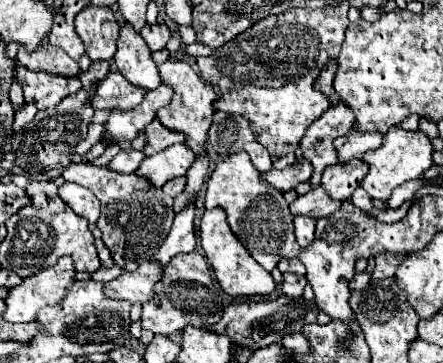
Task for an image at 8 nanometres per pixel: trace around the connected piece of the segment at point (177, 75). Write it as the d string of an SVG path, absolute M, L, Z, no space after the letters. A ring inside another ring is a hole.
M165 61L163 65L159 65L159 73L161 73L163 81L173 87L175 93L173 93L171 103L157 111L157 119L169 129L185 133L189 147L195 153L203 153L205 143L207 143L207 131L211 125L211 117L213 117L213 103L217 101L215 87L211 83L201 81L199 73L191 65L183 65L181 61L175 61L175 63Z

